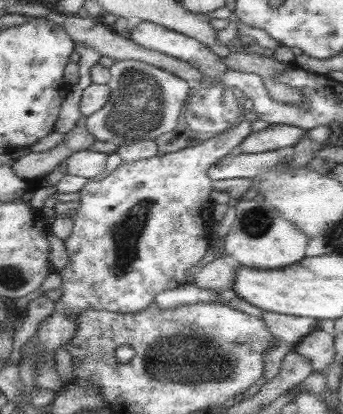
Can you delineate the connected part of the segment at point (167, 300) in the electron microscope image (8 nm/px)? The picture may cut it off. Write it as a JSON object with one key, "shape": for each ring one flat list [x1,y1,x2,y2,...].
{"shape":[[185,282,176,288,159,292,153,298,152,304,158,310,170,310,198,303,220,303,221,293,204,290]]}

